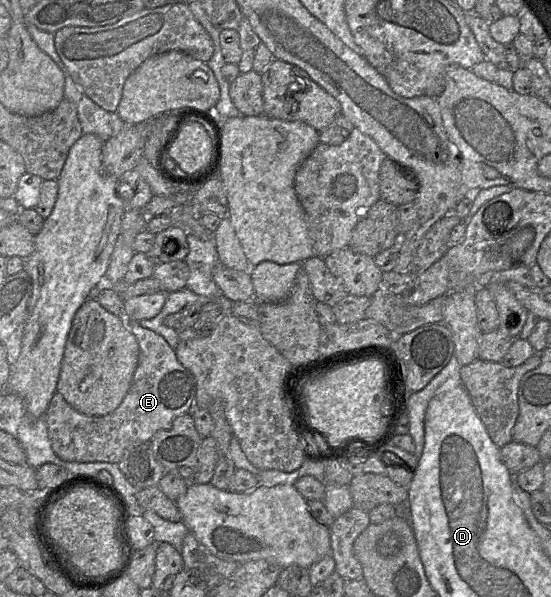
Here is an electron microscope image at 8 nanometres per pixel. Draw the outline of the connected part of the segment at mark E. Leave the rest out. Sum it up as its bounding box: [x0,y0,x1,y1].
[44,320,196,464]

